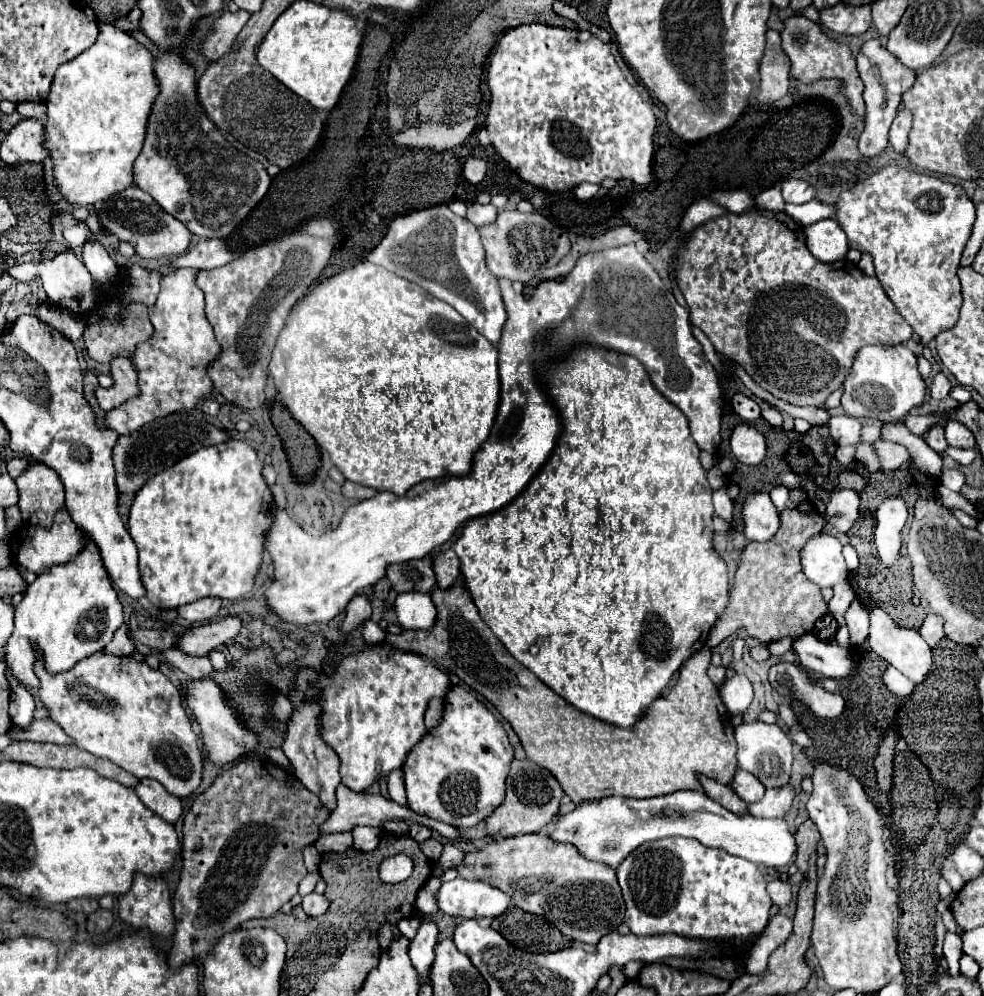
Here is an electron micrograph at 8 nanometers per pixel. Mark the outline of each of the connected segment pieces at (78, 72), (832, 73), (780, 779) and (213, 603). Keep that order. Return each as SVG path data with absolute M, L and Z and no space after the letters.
M99 23L99 37L97 43L93 47L89 47L87 51L83 51L81 55L77 55L73 61L61 65L55 73L53 85L51 85L51 93L47 97L47 123L45 123L45 141L43 147L49 151L49 157L53 161L53 183L57 187L57 191L63 195L65 201L73 203L73 205L81 205L81 207L91 207L95 201L99 199L107 199L113 193L119 193L123 189L127 189L133 183L131 177L131 169L133 169L133 161L141 151L143 139L145 139L145 129L147 129L147 117L151 113L151 103L155 101L155 95L159 91L155 75L153 75L153 55L147 47L143 47L141 43L137 43L133 37L129 37L125 31L115 29L111 23Z
M793 15L783 21L783 31L781 31L781 47L787 53L791 61L791 75L803 83L817 81L821 77L841 77L843 79L843 91L847 99L851 99L851 107L859 111L859 115L865 113L863 107L863 81L859 79L855 59L851 57L851 51L847 45L839 45L831 41L825 33L821 33L821 27L801 15Z
M761 721L743 723L735 727L735 741L737 741L737 761L739 769L755 775L761 783L771 787L785 787L791 781L791 765L793 765L793 743L789 735L779 725L767 725Z
M209 597L209 599L199 599L195 603L189 603L189 605L183 605L179 607L179 617L187 619L189 623L205 623L205 621L211 621L217 617L221 609L221 601L215 599L215 597Z

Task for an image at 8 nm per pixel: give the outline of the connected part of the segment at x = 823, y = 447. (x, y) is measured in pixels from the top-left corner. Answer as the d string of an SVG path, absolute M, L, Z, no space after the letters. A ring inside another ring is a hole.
M759 419L759 425L761 425L761 433L769 437L769 449L763 463L755 467L737 465L737 477L727 477L729 485L735 483L741 487L741 501L749 493L765 493L765 491L771 491L775 485L783 483L787 489L801 487L803 491L807 491L811 505L823 513L835 491L841 491L841 489L863 491L863 487L867 485L867 481L859 473L831 473L831 463L835 461L837 445L829 435L827 425L811 427L807 433L771 427L765 419Z

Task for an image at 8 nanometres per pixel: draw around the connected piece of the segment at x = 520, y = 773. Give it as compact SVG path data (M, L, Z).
M515 759L511 763L511 773L507 777L505 803L503 807L495 809L491 819L487 819L489 835L493 839L497 837L505 839L505 837L517 837L517 835L527 835L527 833L541 833L557 817L563 795L565 793L559 781L551 775L551 771L547 771L541 765L535 765L529 759L521 759L521 761Z

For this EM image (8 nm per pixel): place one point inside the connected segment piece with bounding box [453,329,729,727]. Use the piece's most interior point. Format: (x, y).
(601, 577)

